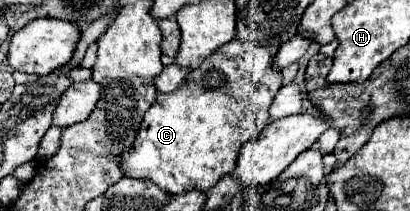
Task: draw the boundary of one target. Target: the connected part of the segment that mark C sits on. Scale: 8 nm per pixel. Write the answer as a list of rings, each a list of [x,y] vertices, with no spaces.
[[[230,41],[214,51],[204,63],[190,71],[184,85],[174,93],[158,93],[152,107],[146,111],[132,149],[120,153],[120,167],[126,177],[154,181],[166,193],[188,193],[212,189],[218,179],[228,175],[236,165],[236,155],[242,143],[258,137],[270,123],[268,107],[282,85],[282,73],[272,71],[274,47],[260,47],[250,41]]]

